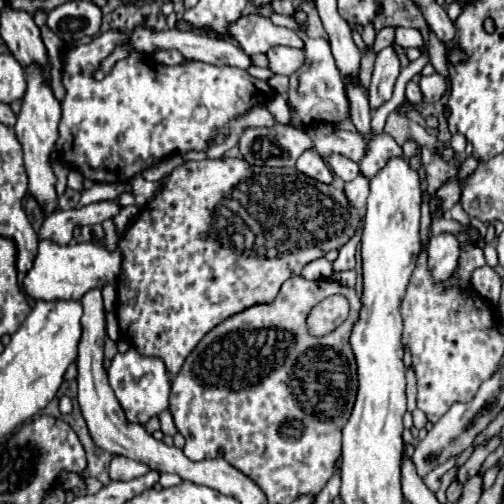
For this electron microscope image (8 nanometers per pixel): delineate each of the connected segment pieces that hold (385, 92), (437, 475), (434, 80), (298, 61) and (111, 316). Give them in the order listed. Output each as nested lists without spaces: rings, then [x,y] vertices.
[[[388,46],[376,54],[374,74],[370,82],[370,108],[376,110],[384,102],[392,98],[392,90],[396,84],[396,78],[400,74],[400,58],[394,50],[394,46]]]
[[[452,458],[452,460],[448,460],[448,462],[446,462],[446,466],[436,466],[432,472],[428,472],[428,474],[422,478],[422,480],[424,480],[424,484],[426,484],[432,492],[436,493],[440,488],[442,474],[444,474],[444,472],[448,472],[448,470],[454,466],[454,462],[456,462],[456,460]]]
[[[432,74],[432,76],[422,76],[420,82],[420,92],[422,92],[422,100],[424,104],[434,104],[436,100],[440,100],[446,92],[446,80],[440,74]]]
[[[274,46],[266,52],[268,68],[272,74],[292,76],[304,64],[304,52],[288,46]]]
[[[114,310],[112,312],[106,312],[106,334],[110,340],[118,340],[118,322],[116,322],[116,314]]]

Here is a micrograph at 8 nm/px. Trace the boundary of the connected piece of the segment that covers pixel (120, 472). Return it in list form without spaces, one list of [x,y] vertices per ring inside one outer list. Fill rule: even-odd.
[[[114,456],[112,462],[110,462],[110,478],[112,480],[132,480],[132,478],[138,478],[142,474],[146,474],[151,469],[136,460],[130,460],[130,458],[124,458],[124,456]]]

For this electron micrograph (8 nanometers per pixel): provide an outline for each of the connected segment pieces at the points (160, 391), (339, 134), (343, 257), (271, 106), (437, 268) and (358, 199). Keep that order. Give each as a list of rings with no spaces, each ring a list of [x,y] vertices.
[[[130,348],[126,354],[116,354],[110,366],[110,386],[126,414],[128,422],[142,422],[146,424],[152,416],[158,416],[162,410],[168,408],[170,396],[170,382],[168,372],[160,358],[148,358],[138,354],[136,348]]]
[[[314,124],[306,128],[306,134],[312,138],[320,156],[338,152],[354,162],[360,162],[368,150],[368,140],[360,132],[346,132],[334,124]]]
[[[356,230],[354,238],[340,248],[340,256],[338,256],[338,260],[334,262],[334,270],[336,270],[336,272],[354,270],[354,250],[356,250],[356,244],[360,242],[360,234],[358,234],[358,232],[360,232],[360,230]]]
[[[274,92],[274,94],[272,94],[272,98],[266,102],[266,108],[268,108],[268,112],[274,116],[274,120],[276,120],[276,122],[280,122],[280,124],[288,124],[288,122],[290,122],[288,106],[286,106],[286,102],[282,100],[282,96],[280,96],[280,94],[276,96],[276,92]]]
[[[440,234],[430,238],[428,244],[428,270],[436,284],[444,282],[458,266],[460,244],[454,234]]]
[[[358,174],[352,182],[344,184],[344,194],[350,202],[350,206],[354,206],[356,210],[364,212],[366,210],[366,198],[368,198],[368,178],[364,178],[362,174]]]

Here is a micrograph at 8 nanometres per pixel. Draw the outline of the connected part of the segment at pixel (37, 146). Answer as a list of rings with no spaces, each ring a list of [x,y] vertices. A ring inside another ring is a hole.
[[[30,66],[26,68],[28,78],[28,90],[22,98],[22,110],[18,114],[18,122],[14,126],[16,136],[24,148],[24,168],[28,174],[28,194],[44,206],[44,214],[52,214],[58,206],[58,194],[56,194],[56,176],[50,166],[50,152],[58,140],[58,122],[60,122],[60,102],[54,98],[52,88],[44,80],[40,68]]]

